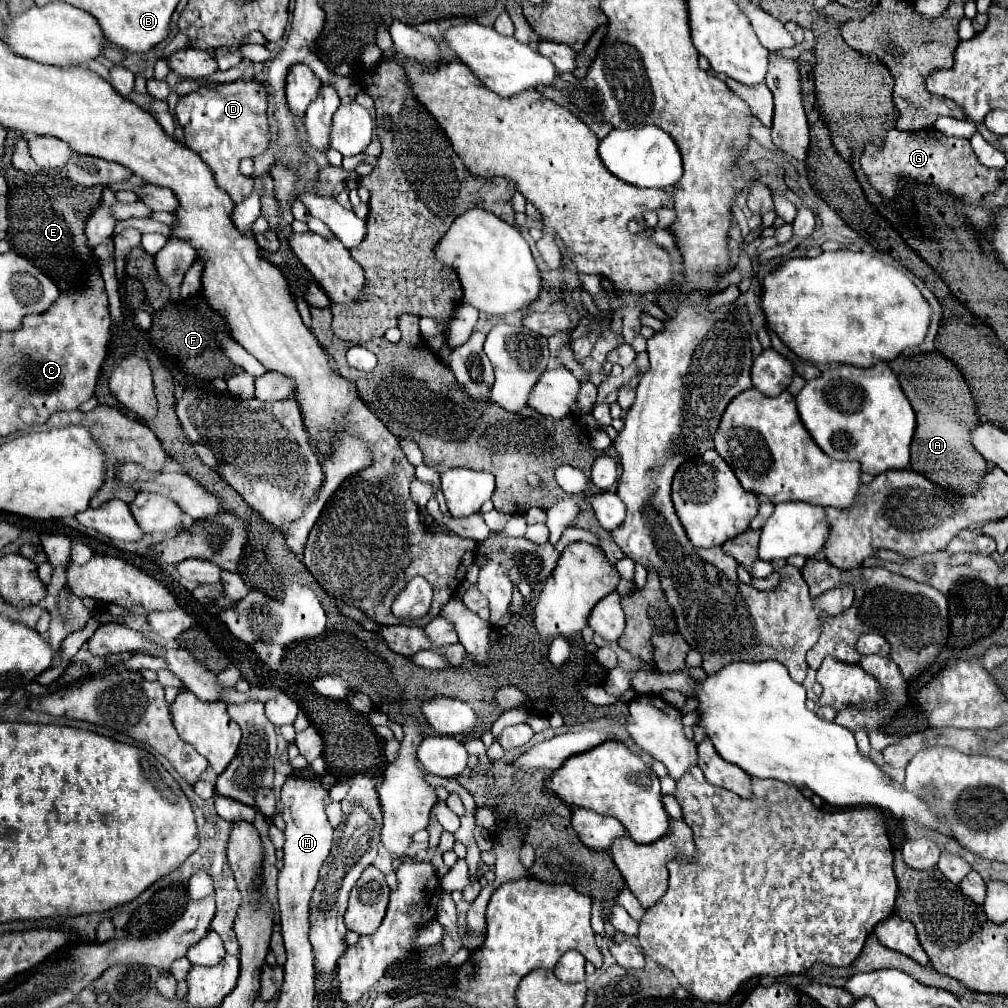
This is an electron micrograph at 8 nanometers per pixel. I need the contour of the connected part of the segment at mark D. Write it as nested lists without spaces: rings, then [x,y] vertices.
[[[239,79],[215,89],[201,87],[181,97],[175,113],[185,129],[185,145],[207,163],[217,185],[227,191],[235,203],[241,203],[251,193],[253,179],[239,171],[239,161],[261,155],[269,145],[265,87],[255,79]]]

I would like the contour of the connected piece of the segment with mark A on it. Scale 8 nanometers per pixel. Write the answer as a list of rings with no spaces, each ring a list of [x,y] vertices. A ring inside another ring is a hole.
[[[939,351],[919,353],[913,357],[899,355],[889,365],[899,377],[901,387],[917,415],[917,429],[911,443],[911,469],[943,489],[961,495],[977,493],[981,479],[987,473],[987,463],[971,443],[971,431],[979,425],[979,417],[971,389],[961,371]]]

